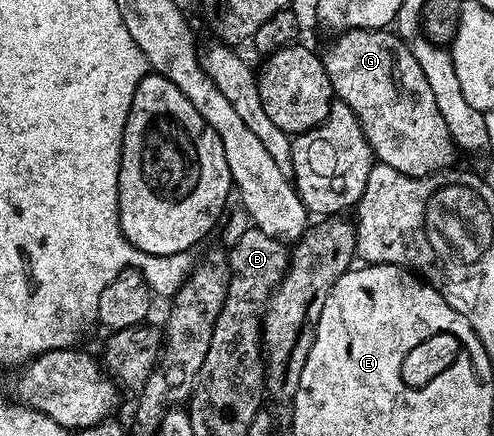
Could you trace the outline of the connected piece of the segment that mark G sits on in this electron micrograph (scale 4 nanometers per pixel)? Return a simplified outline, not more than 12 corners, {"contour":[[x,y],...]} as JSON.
{"contour":[[346,30],[322,51],[375,158],[414,177],[458,148],[411,46]]}

